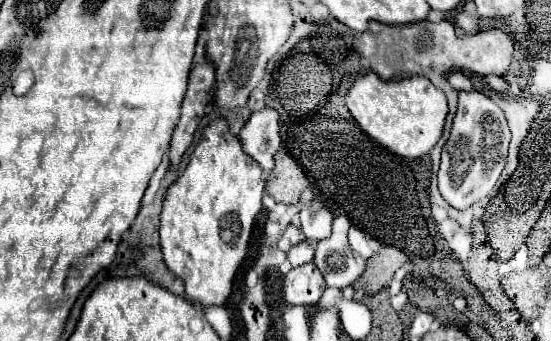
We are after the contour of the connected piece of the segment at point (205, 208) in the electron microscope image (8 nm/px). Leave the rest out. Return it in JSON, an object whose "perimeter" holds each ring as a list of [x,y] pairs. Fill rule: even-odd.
{"perimeter":[[[224,117],[210,121],[202,135],[204,139],[198,143],[198,147],[190,155],[188,167],[170,185],[166,199],[162,203],[160,247],[162,247],[162,255],[168,269],[180,279],[184,279],[188,299],[200,301],[202,305],[224,305],[232,293],[234,273],[246,257],[246,247],[248,247],[252,225],[254,225],[254,217],[262,209],[264,179],[262,179],[262,167],[251,159],[250,155],[242,151],[242,143],[230,131],[228,121]],[[224,231],[228,231],[228,241],[224,241],[222,237]]]}

